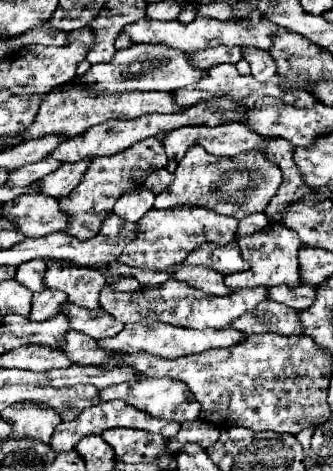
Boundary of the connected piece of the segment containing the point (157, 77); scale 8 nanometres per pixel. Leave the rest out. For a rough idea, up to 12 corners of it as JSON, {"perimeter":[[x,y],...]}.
{"perimeter":[[135,44],[93,64],[77,84],[159,92],[207,74],[167,44]]}

